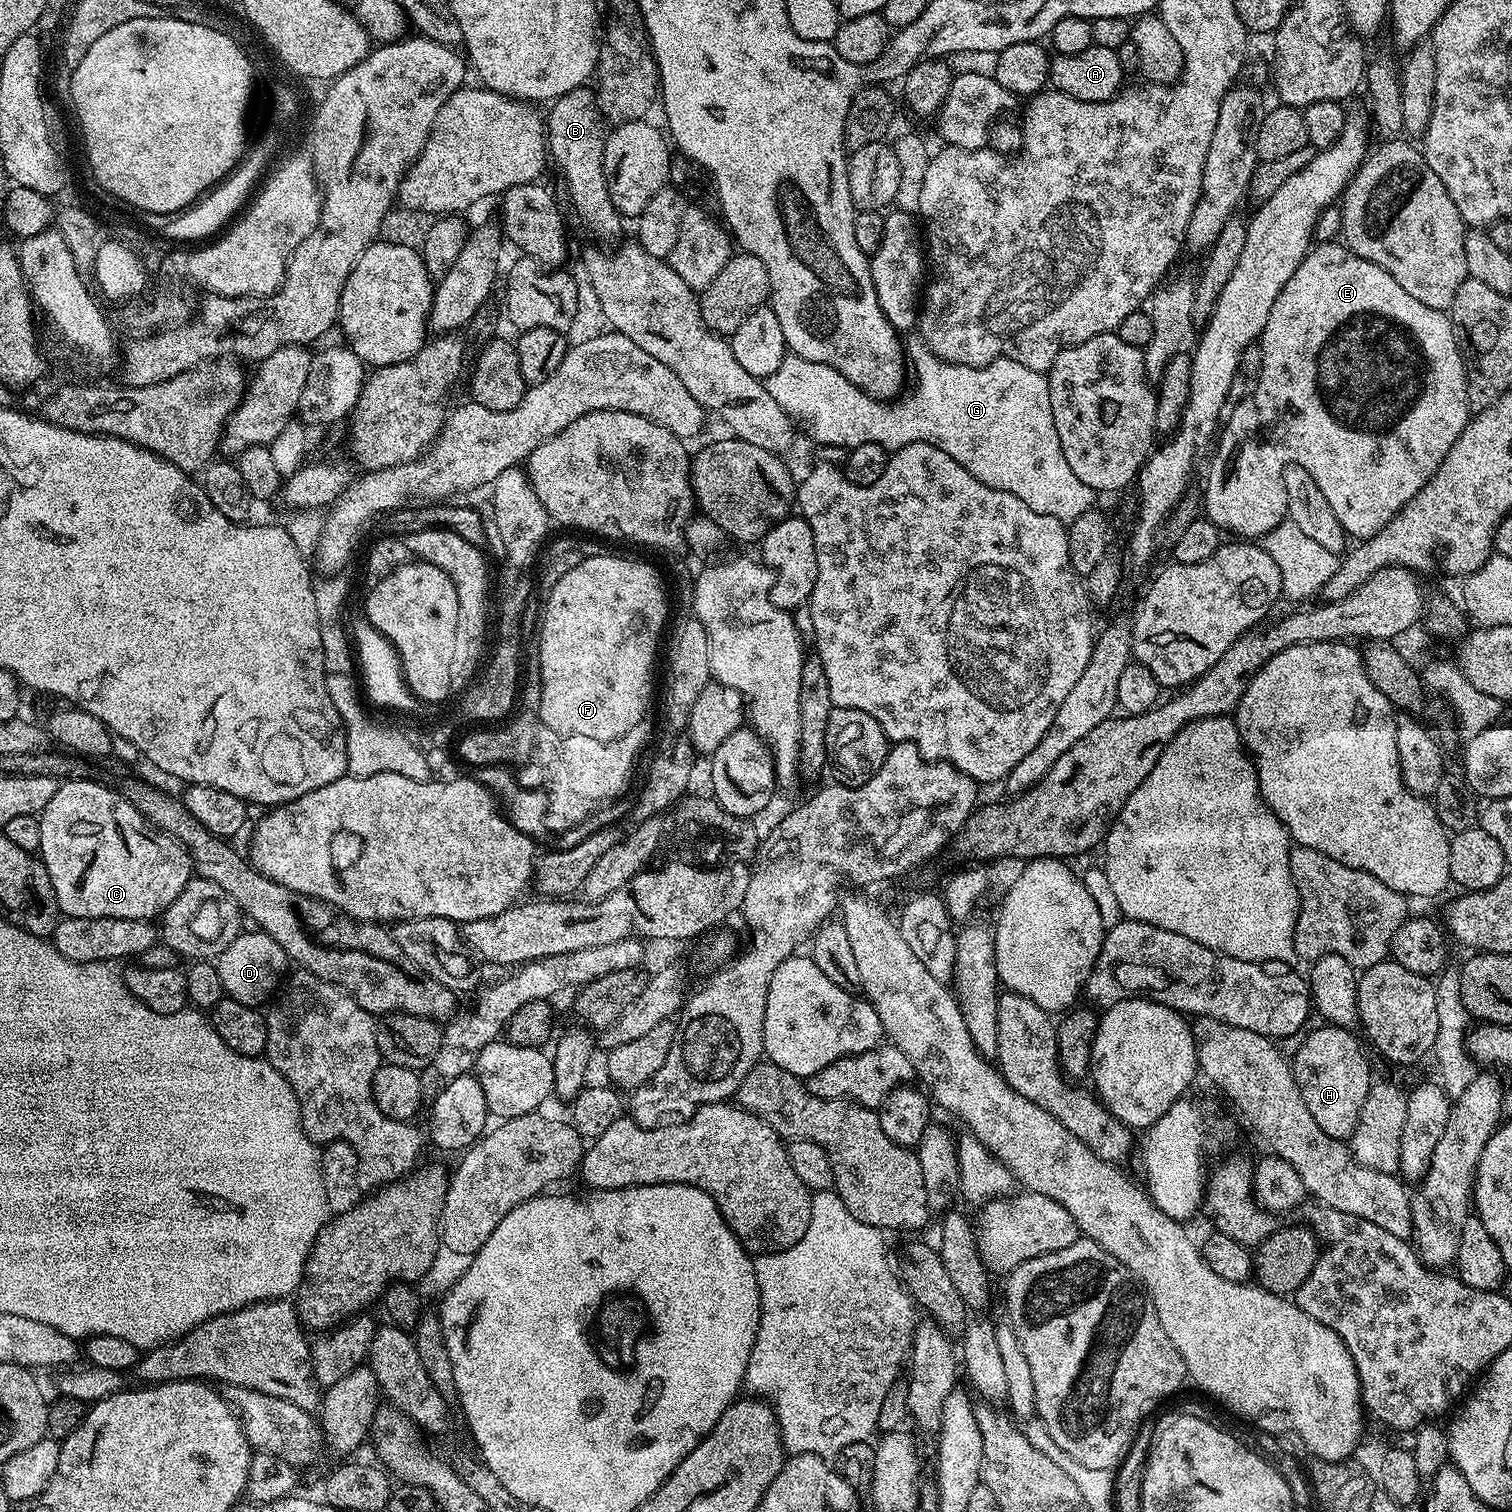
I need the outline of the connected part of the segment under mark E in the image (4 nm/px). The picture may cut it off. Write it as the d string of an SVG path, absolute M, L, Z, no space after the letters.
M1343 243L1316 244L1309 251L1298 270L1294 270L1290 282L1286 282L1278 298L1274 298L1270 318L1266 318L1266 326L1262 330L1258 345L1262 352L1262 368L1260 376L1254 381L1256 389L1249 400L1242 401L1232 413L1227 413L1211 453L1213 456L1208 464L1208 477L1204 480L1202 512L1207 519L1213 520L1219 526L1221 533L1233 532L1236 535L1233 537L1236 538L1267 536L1268 531L1278 523L1278 478L1284 466L1297 463L1314 478L1347 535L1356 542L1366 541L1378 534L1378 530L1382 530L1382 526L1386 526L1386 522L1390 522L1390 518L1394 518L1394 514L1398 514L1402 506L1406 506L1406 502L1410 502L1410 498L1414 498L1414 494L1418 494L1418 490L1426 486L1426 482L1430 482L1438 466L1442 466L1446 454L1450 454L1450 446L1458 442L1470 419L1468 374L1464 370L1464 356L1460 353L1449 313L1439 312L1418 302L1418 298L1412 297L1407 290L1402 290L1402 286L1398 286L1398 282L1394 282L1394 278L1390 278L1390 274L1386 274L1382 266L1366 258L1358 258L1358 254L1351 252Z

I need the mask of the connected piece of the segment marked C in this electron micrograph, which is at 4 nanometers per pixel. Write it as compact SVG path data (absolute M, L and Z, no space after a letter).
M92 778L83 780L65 779L57 787L54 798L50 798L50 802L46 802L46 806L43 812L39 813L38 819L41 826L41 844L38 855L50 874L50 882L54 886L56 901L64 916L73 916L74 918L134 918L135 920L155 921L157 918L163 917L164 911L172 905L174 898L178 898L178 894L182 894L182 890L194 879L192 860L188 856L187 849L179 841L160 831L159 828L152 827L144 819L143 814L115 787L112 789L107 788L104 784L95 784Z

